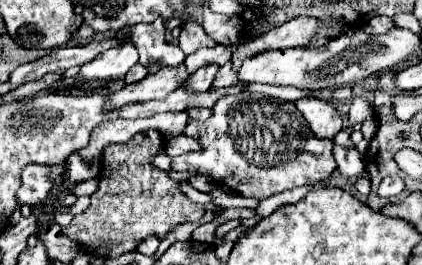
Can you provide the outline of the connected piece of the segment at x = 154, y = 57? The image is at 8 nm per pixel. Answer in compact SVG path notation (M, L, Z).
M162 19L148 25L134 25L130 41L136 45L140 53L140 65L144 65L148 73L156 73L168 65L180 65L186 57L178 45L166 43Z

